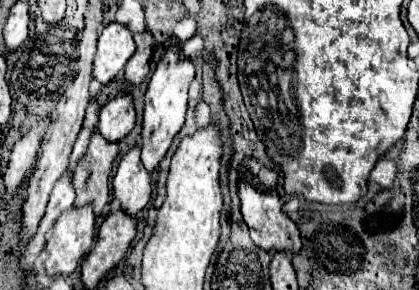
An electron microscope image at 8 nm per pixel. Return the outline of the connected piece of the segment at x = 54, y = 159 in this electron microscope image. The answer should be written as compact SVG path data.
M78 50L78 64L76 64L76 72L74 72L74 80L72 84L64 90L64 94L60 96L58 104L56 104L56 112L58 112L58 118L50 124L50 130L46 134L46 140L52 142L52 144L42 144L42 154L40 158L36 160L36 170L32 174L32 178L28 180L28 186L26 186L26 194L24 194L24 204L20 208L22 212L22 228L28 232L28 240L34 236L34 228L38 228L42 216L44 216L44 208L48 204L48 196L52 192L52 186L54 182L62 176L62 172L66 170L68 166L68 158L70 158L70 152L72 152L72 146L74 146L74 140L78 138L78 132L82 128L82 120L84 120L84 108L88 106L88 100L90 100L90 94L88 94L88 84L92 80L92 64L88 66L86 70L86 64L82 62L82 56L80 56L80 50Z

